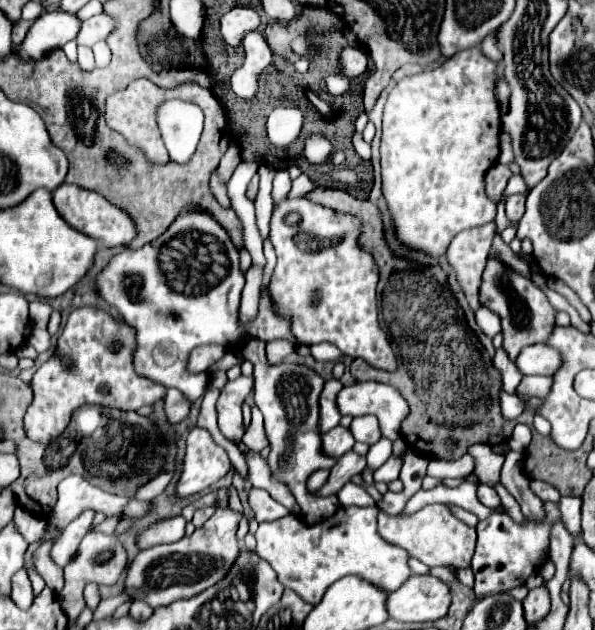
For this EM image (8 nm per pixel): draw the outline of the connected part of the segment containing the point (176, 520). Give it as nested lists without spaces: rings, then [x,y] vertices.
[[[173,516],[173,518],[163,518],[151,524],[149,528],[141,530],[137,536],[137,546],[151,548],[157,544],[167,544],[167,542],[177,542],[185,534],[185,518],[183,516]]]

